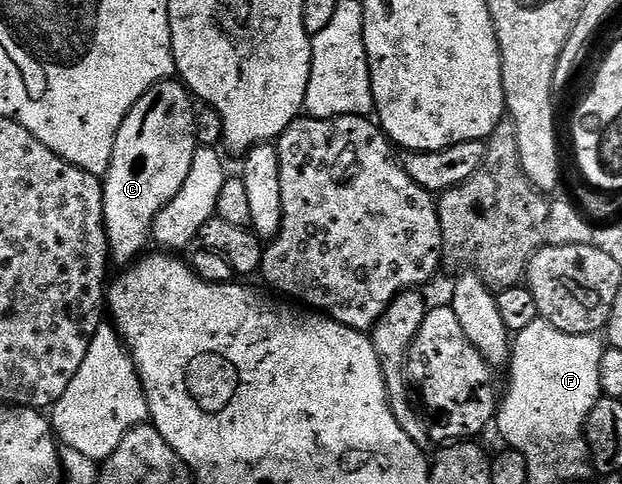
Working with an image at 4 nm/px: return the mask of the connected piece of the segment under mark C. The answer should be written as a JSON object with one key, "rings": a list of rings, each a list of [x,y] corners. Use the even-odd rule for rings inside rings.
{"rings":[[[168,80],[145,92],[145,96],[133,104],[129,116],[125,116],[113,144],[111,163],[102,179],[103,215],[112,263],[134,263],[148,249],[155,217],[175,199],[191,175],[197,161],[196,113],[191,91],[182,81]]]}

